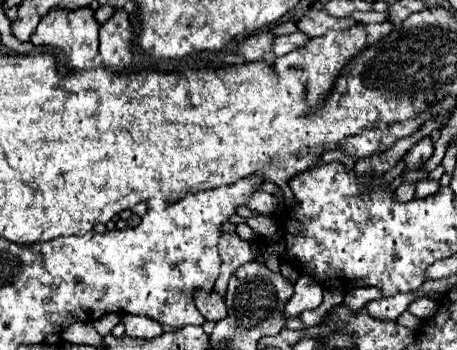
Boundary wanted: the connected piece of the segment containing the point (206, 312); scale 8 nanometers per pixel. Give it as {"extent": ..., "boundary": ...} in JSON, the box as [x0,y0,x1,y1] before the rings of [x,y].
{"extent":[196,290,226,322],"boundary":[[[200,290],[200,294],[196,294],[196,308],[200,310],[200,314],[206,320],[212,320],[212,322],[218,322],[226,316],[224,298],[214,290],[210,290],[210,292]]]}

